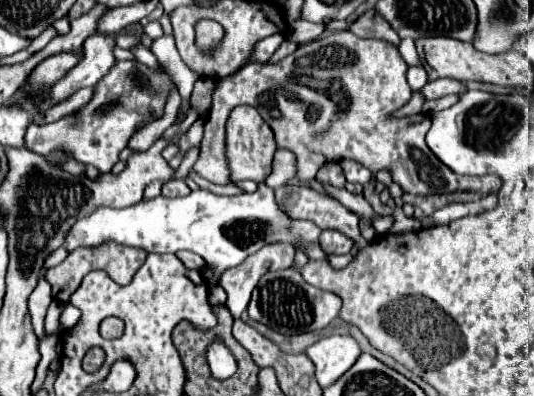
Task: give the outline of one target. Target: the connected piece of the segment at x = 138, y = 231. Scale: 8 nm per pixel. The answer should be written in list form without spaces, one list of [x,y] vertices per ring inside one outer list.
[[[259,183],[255,193],[237,197],[221,197],[197,189],[179,199],[167,199],[161,195],[149,201],[141,199],[125,209],[99,207],[95,213],[75,221],[75,225],[67,231],[65,249],[71,253],[79,247],[99,247],[107,241],[141,247],[147,253],[177,253],[179,249],[187,249],[205,259],[205,267],[213,273],[213,277],[205,277],[205,281],[209,287],[217,287],[223,271],[237,267],[245,257],[259,251],[263,245],[275,241],[295,243],[297,239],[319,241],[319,235],[321,229],[315,223],[293,221],[287,217],[277,207],[271,187]]]

